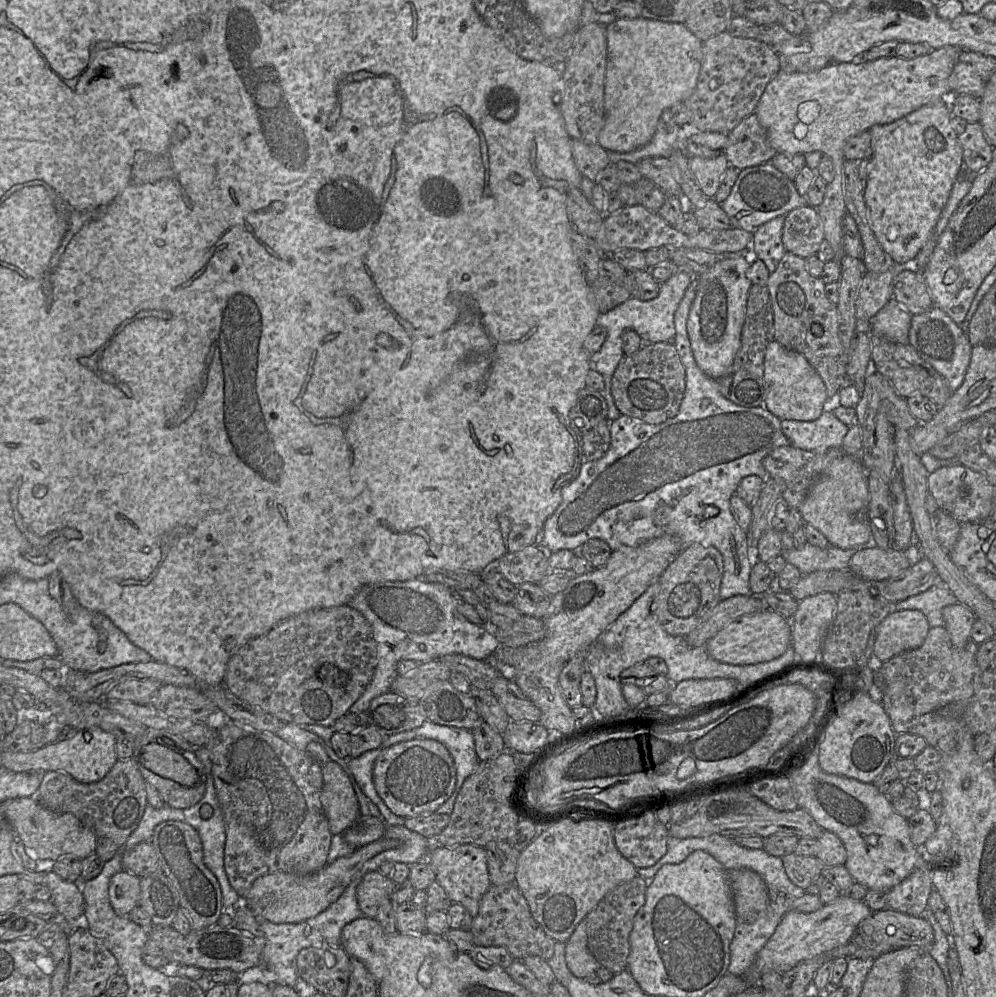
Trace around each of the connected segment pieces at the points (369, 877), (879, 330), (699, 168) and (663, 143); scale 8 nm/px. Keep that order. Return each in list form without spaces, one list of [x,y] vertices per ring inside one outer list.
[[[380,872],[366,873],[356,889],[356,897],[362,916],[375,918],[379,906],[390,899],[395,883]]]
[[[891,298],[871,319],[874,336],[890,342],[909,344],[912,315]]]
[[[724,154],[716,158],[690,157],[689,165],[698,185],[708,198],[714,198],[730,164]]]
[[[671,108],[663,111],[657,123],[654,136],[649,143],[632,152],[613,152],[606,150],[609,161],[615,164],[619,161],[637,163],[647,157],[669,158],[675,151],[687,153],[687,142],[690,136],[698,133],[691,123],[678,125],[674,121]]]

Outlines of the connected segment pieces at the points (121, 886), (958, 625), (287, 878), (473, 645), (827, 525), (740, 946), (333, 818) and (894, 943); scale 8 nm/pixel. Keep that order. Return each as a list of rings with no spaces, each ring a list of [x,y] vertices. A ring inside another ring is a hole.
[[[121,869],[111,877],[108,893],[115,912],[127,916],[139,903],[140,878]]]
[[[962,603],[948,605],[942,610],[945,629],[953,645],[963,648],[971,639],[971,630],[976,621],[974,613]]]
[[[382,837],[357,848],[348,856],[327,863],[323,868],[312,874],[275,872],[261,876],[253,882],[242,901],[250,907],[256,917],[262,917],[272,923],[299,923],[308,920],[324,911],[339,898],[352,881],[353,876],[367,860],[398,846],[397,840]]]
[[[422,578],[406,581],[380,581],[363,585],[346,603],[359,611],[370,624],[377,643],[378,662],[373,677],[359,699],[349,708],[350,713],[366,712],[370,702],[391,690],[397,677],[397,664],[402,659],[420,663],[441,659],[449,654],[461,654],[478,660],[488,660],[501,646],[490,633],[490,625],[477,625],[466,619],[457,609],[451,589],[444,584]]]
[[[843,455],[835,459],[811,486],[799,511],[804,523],[814,526],[836,547],[861,549],[871,543],[868,472],[859,458]]]
[[[770,914],[754,923],[738,922],[730,944],[728,973],[735,976],[750,976],[760,950],[775,932],[781,917]]]
[[[334,761],[322,766],[322,779],[320,802],[329,830],[332,835],[342,834],[360,815],[356,793],[346,772]]]
[[[890,908],[872,912],[859,923],[856,934],[880,954],[908,946],[918,947],[924,952],[934,942],[933,928],[925,918]]]

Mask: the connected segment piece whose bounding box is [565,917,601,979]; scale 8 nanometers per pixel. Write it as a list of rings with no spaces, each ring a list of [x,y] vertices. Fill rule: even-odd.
[[[586,917],[576,926],[566,942],[565,960],[573,975],[582,979],[597,972],[601,967],[601,964],[588,949]]]

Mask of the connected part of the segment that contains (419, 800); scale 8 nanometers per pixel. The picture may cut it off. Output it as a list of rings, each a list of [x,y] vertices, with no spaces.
[[[413,739],[384,749],[376,758],[373,782],[388,808],[404,818],[435,812],[453,794],[456,768],[448,749],[434,739]]]

